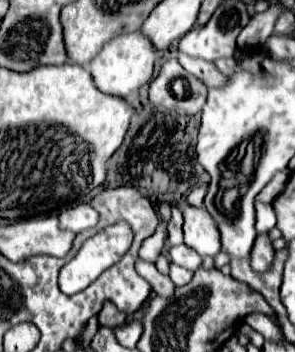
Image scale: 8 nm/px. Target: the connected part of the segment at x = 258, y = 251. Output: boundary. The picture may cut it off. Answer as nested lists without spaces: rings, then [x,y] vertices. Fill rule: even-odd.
[[[258,234],[256,236],[256,242],[254,242],[254,248],[250,252],[250,262],[254,266],[254,270],[268,270],[268,264],[272,262],[272,256],[274,256],[274,248],[272,248],[272,242],[268,238],[268,234]]]

